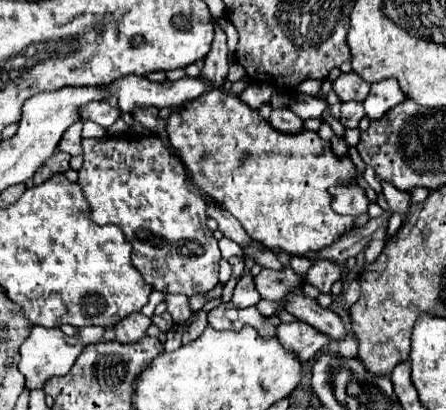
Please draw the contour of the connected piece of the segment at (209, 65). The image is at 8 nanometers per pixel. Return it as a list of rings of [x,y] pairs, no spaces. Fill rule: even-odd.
[[[215,21],[215,39],[211,45],[209,55],[203,61],[203,77],[207,77],[209,81],[213,81],[217,87],[223,85],[225,77],[227,77],[227,69],[229,69],[229,59],[227,59],[227,37],[221,29],[221,25]]]

